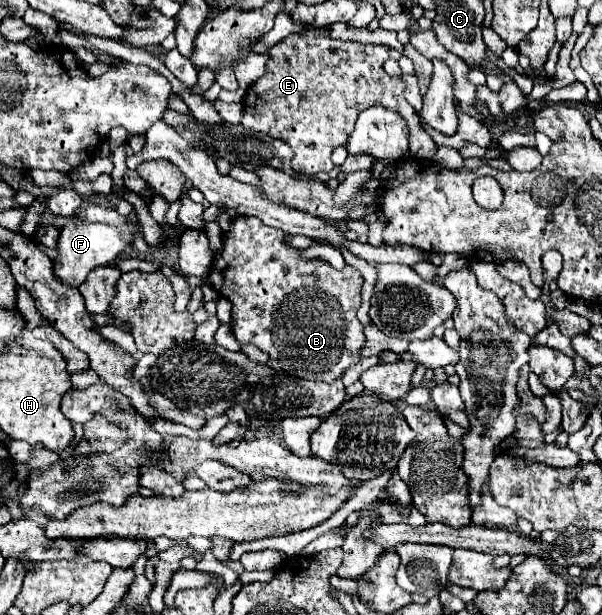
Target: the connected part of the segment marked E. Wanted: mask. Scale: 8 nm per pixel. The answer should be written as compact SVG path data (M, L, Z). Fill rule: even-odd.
M302 26L304 35L292 35L270 49L266 73L246 91L240 125L248 131L262 131L284 141L294 153L294 171L316 175L334 169L330 155L336 147L346 145L360 111L384 105L392 111L400 111L400 115L410 121L412 157L432 160L436 155L436 143L418 125L414 107L404 99L406 83L402 77L390 77L382 67L388 59L388 47L330 39L328 29Z

